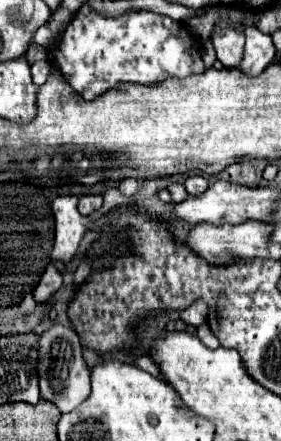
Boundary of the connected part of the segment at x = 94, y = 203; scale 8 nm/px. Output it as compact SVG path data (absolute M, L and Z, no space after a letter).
M82 196L82 198L78 200L78 210L80 210L80 214L84 214L84 216L92 214L92 212L98 210L100 206L102 206L102 196Z

